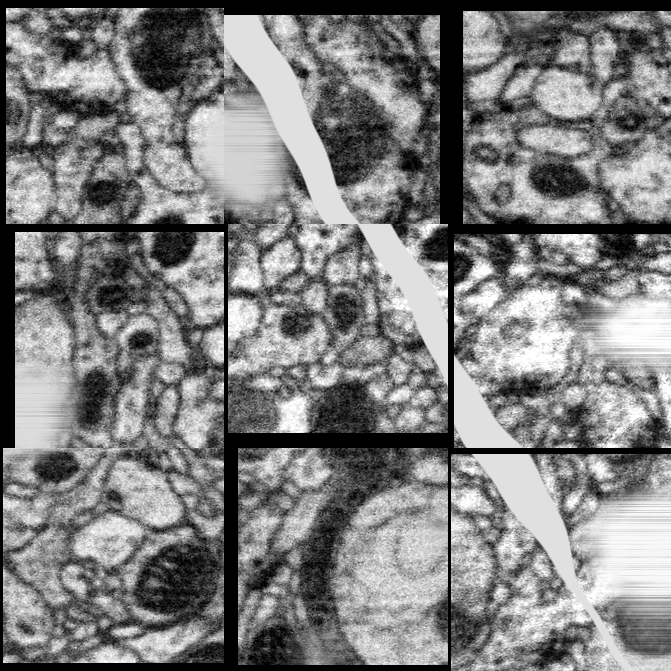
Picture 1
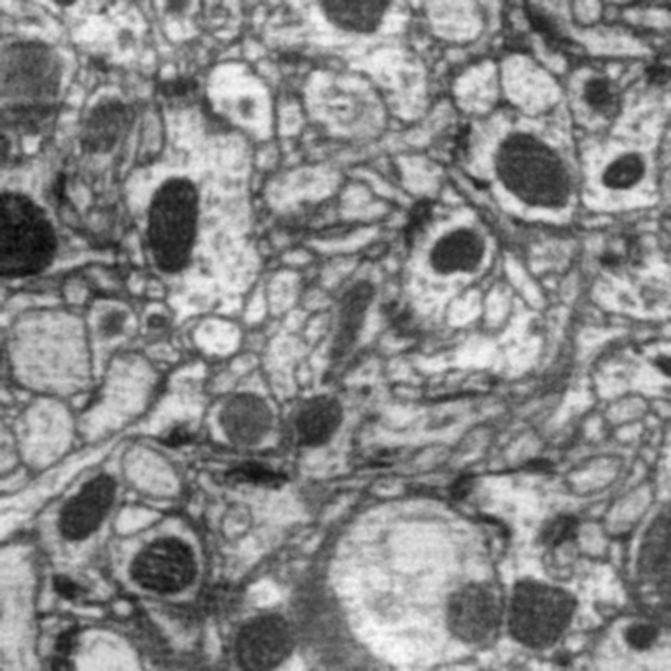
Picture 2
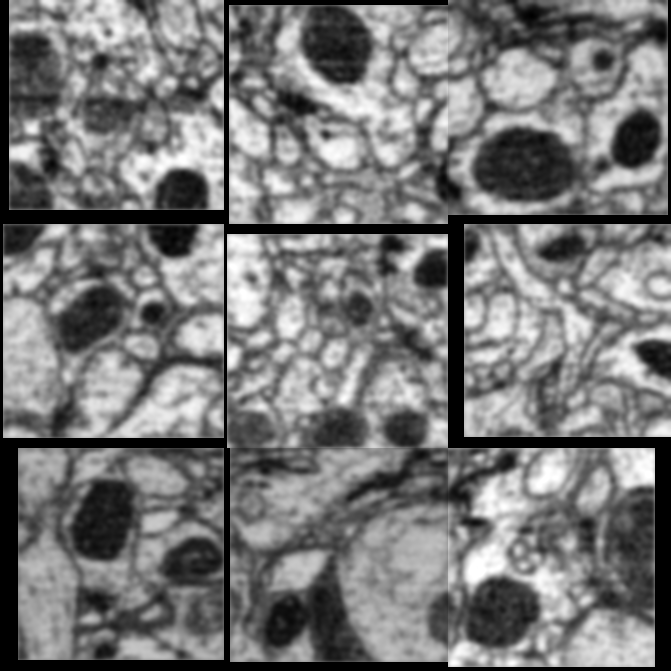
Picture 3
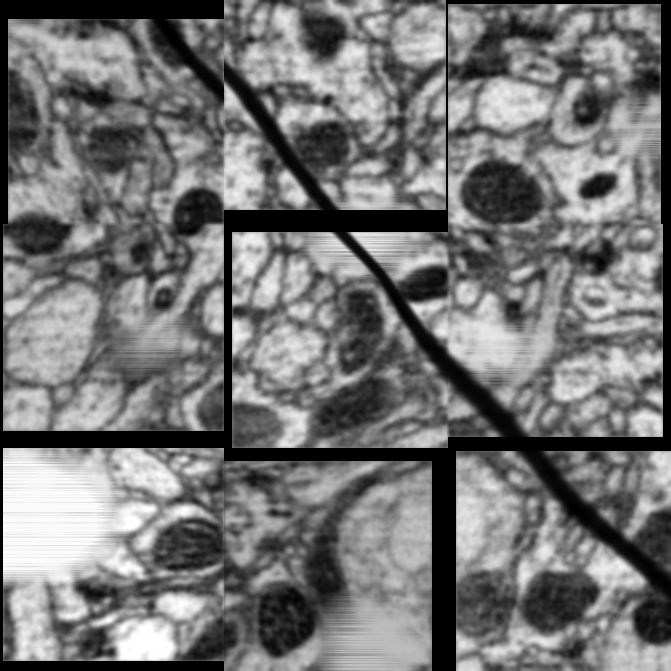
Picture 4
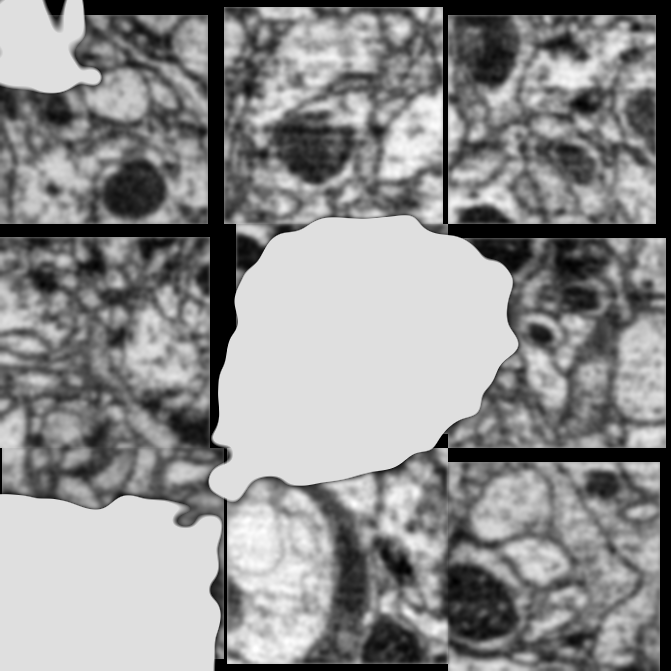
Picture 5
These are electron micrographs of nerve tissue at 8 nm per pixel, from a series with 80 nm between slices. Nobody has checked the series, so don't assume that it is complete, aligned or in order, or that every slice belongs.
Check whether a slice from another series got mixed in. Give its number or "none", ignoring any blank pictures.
none

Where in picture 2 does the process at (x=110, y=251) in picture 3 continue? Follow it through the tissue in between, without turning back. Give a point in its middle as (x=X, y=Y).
(x=77, y=292)

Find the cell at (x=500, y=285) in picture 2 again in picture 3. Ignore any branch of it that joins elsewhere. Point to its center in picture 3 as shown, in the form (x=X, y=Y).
(x=502, y=316)

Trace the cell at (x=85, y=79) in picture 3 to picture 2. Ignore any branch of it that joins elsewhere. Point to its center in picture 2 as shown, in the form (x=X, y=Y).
(x=11, y=233)

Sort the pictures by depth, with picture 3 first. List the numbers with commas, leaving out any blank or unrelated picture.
3, 2, 4, 5, 1

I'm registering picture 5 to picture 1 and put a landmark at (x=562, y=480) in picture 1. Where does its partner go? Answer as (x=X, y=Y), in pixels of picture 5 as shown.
(x=128, y=469)

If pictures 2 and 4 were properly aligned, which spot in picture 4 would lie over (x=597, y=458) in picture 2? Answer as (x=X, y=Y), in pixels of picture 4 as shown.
(x=578, y=470)

